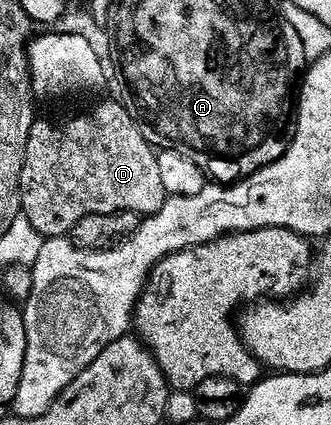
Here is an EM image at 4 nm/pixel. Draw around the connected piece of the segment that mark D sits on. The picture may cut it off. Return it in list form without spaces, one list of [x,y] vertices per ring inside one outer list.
[[[116,104],[97,105],[90,117],[81,117],[70,125],[52,125],[44,119],[34,121],[22,167],[19,204],[23,217],[35,228],[71,231],[82,219],[91,215],[136,215],[146,219],[163,207],[167,194],[157,153],[149,146],[150,138],[125,110],[124,104]]]

